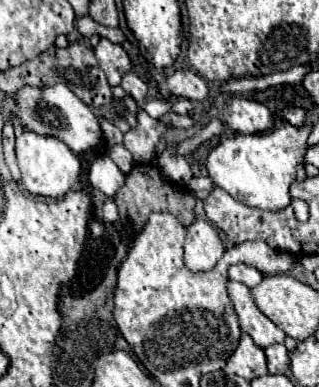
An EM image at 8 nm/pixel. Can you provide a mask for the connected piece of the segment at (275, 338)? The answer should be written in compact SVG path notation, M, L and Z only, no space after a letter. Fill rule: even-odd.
M227 281L227 293L239 317L241 331L249 333L251 339L263 349L273 343L283 343L285 333L257 309L247 285L239 281Z

